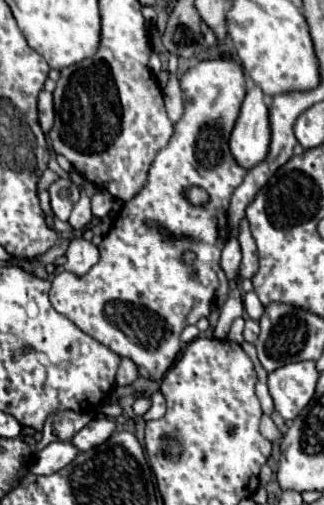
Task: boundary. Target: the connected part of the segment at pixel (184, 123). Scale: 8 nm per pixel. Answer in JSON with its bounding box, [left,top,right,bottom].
[49,55,247,379]

